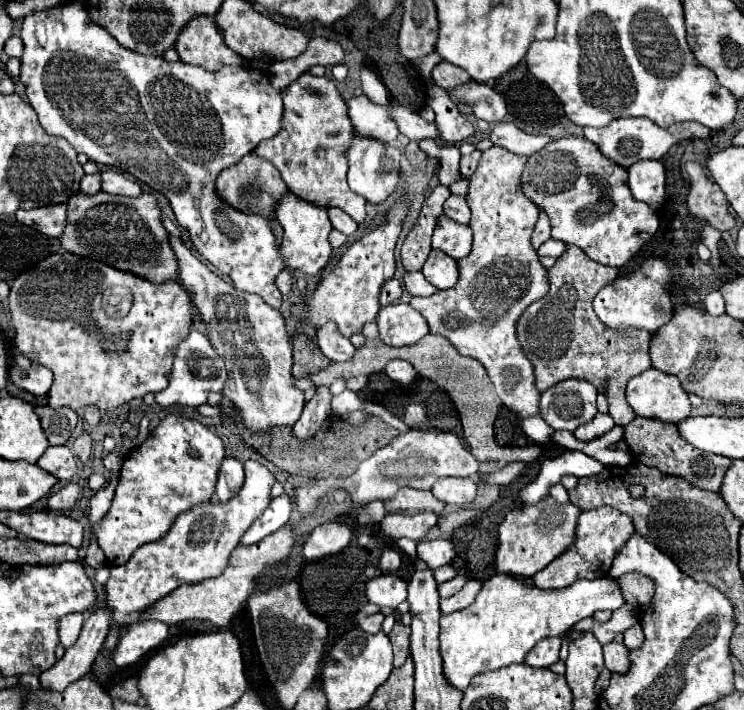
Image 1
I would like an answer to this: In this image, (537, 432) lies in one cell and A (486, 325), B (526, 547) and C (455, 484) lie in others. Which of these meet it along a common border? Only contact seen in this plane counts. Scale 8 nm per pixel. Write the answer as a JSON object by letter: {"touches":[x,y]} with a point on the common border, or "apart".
{"A":{"touches":[529,415]},"B":"apart","C":"apart"}

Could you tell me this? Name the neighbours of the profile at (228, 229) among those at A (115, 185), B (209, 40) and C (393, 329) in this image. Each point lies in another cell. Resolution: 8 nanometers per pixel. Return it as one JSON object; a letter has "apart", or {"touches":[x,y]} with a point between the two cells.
{"A":{"touches":[125,173]},"B":{"touches":[210,70]},"C":"apart"}

